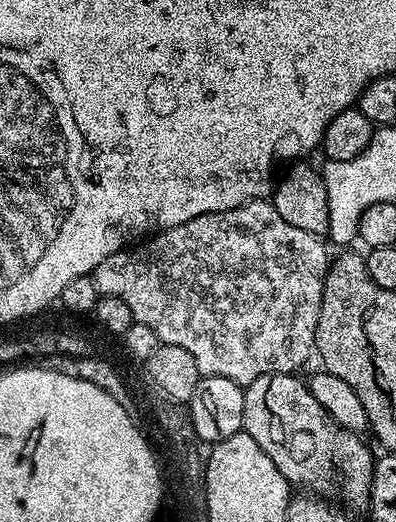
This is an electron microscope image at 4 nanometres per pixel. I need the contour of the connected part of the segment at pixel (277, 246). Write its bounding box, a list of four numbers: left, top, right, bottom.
[92,200,328,386]

